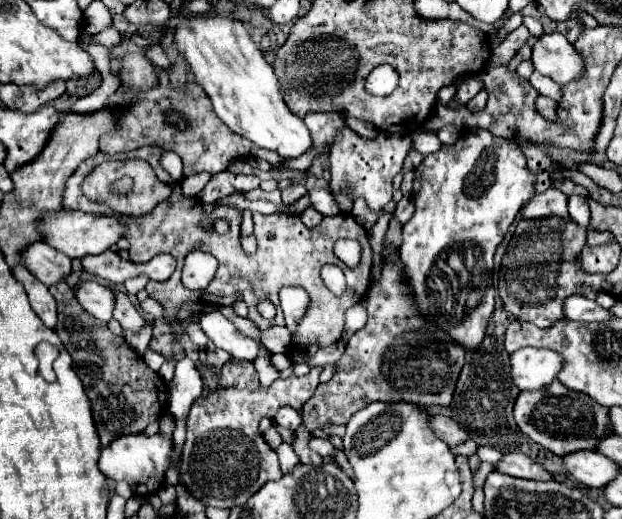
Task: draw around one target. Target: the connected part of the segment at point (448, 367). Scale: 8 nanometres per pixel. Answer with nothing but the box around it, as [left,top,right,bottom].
[301,261,465,431]

